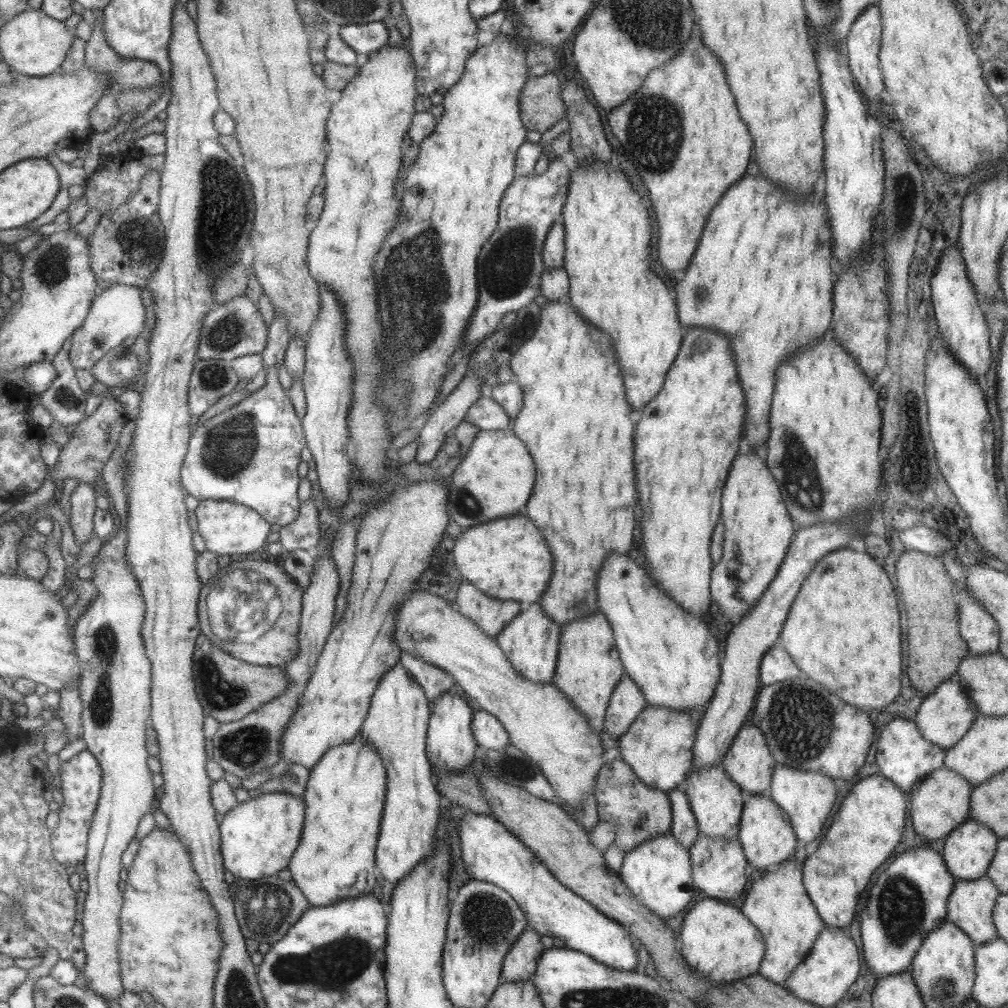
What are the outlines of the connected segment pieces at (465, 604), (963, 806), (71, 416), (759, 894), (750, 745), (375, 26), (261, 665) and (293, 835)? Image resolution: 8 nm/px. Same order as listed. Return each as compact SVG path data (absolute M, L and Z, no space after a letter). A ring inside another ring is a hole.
M462 580L456 592L459 614L469 618L487 637L495 638L520 613L517 602L488 597L469 581Z
M941 767L926 774L909 792L909 820L916 836L927 840L939 840L947 836L955 827L969 818L969 803L971 786L962 776L948 768Z
M67 339L51 360L56 372L55 378L38 397L53 420L63 426L78 423L85 416L84 408L89 396L78 385L75 368L71 366L67 356L69 349L70 341Z
M793 856L773 868L767 868L761 878L757 878L740 906L741 912L761 933L765 950L757 973L768 981L781 985L785 977L794 970L808 954L824 924L802 883L802 864Z
M749 722L743 723L720 764L743 794L766 794L775 765L763 734Z
M373 21L365 24L341 25L338 29L341 40L355 54L369 55L387 44L387 29L381 21Z
M221 555L218 557L219 569L212 582L202 585L199 591L197 602L197 615L200 635L195 640L191 675L193 675L194 689L197 700L202 706L206 716L212 716L219 723L233 722L235 719L241 719L248 715L252 710L259 708L263 703L269 702L279 693L285 690L288 678L282 669L287 662L297 658L297 634L299 632L299 617L301 614L301 599L304 589L301 588L276 562L271 561L254 561L247 558L236 558L236 556Z
M285 790L263 791L258 797L237 803L223 814L218 824L224 870L231 872L237 881L253 881L287 869L289 859L299 844L304 810L302 799Z

